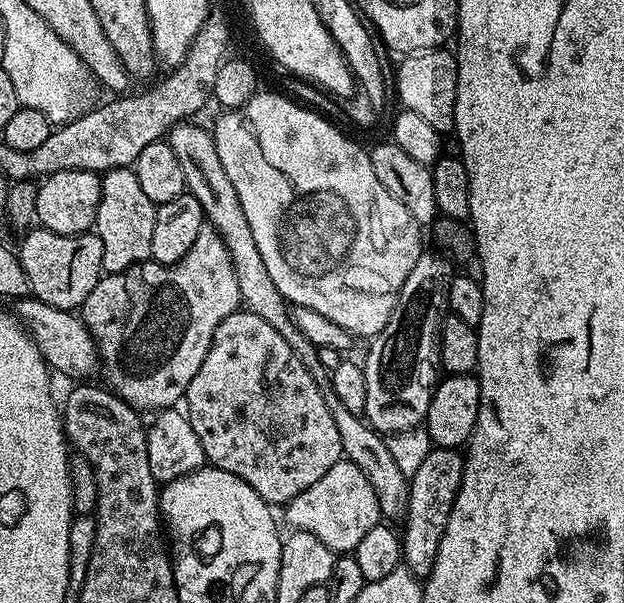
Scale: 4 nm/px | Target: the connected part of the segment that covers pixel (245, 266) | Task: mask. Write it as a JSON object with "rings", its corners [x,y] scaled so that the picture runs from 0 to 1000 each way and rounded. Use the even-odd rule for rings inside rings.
{"rings":[[[288,201],[268,219],[264,235],[274,242],[277,254],[284,254],[290,287],[296,287],[300,317],[309,327],[316,327],[330,368],[357,395],[361,413],[367,413],[367,426],[380,453],[380,476],[388,507],[412,519],[412,526],[431,532],[431,539],[438,539],[438,546],[444,546],[444,552],[450,552],[450,559],[463,566],[470,585],[482,592],[502,632],[508,632],[508,638],[519,650],[521,672],[527,672],[534,698],[540,698],[540,718],[546,723],[551,760],[572,771],[591,791],[593,803],[604,818],[612,859],[620,864],[633,864],[627,861],[636,859],[638,854],[641,859],[651,849],[657,808],[654,793],[633,769],[633,760],[627,755],[612,720],[588,703],[571,683],[553,678],[553,672],[546,672],[546,658],[540,658],[540,652],[530,648],[530,625],[521,605],[514,605],[510,580],[473,542],[460,498],[444,479],[444,473],[438,473],[438,459],[431,459],[431,446],[425,446],[425,433],[418,433],[418,420],[412,415],[412,400],[405,400],[405,380],[399,380],[399,367],[393,367],[380,313],[373,313],[373,300],[367,300],[361,280],[354,280],[354,260],[348,260],[343,222],[333,212],[330,217],[329,212],[317,211],[313,201]]]}

